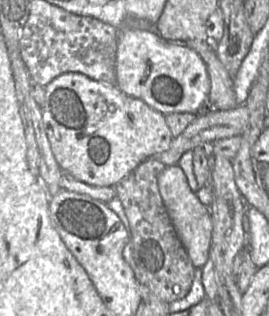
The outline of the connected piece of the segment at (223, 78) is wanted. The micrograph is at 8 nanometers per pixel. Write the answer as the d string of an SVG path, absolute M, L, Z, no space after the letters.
M195 39L186 43L194 49L205 62L210 81L211 90L208 106L216 110L231 110L238 106L234 89L234 78L220 61L217 50L212 46L210 39Z

